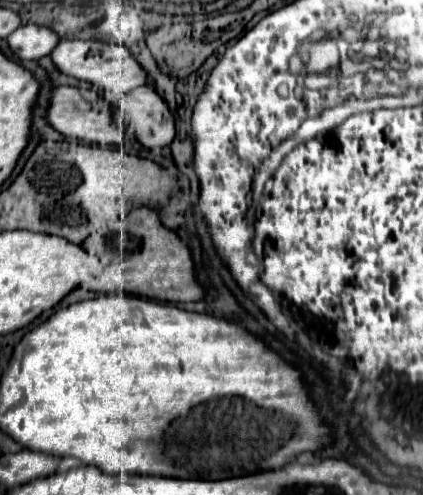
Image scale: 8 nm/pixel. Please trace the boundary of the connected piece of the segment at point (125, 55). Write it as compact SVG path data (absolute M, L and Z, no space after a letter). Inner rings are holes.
M62 41L56 45L50 53L52 63L62 71L64 75L76 77L80 81L86 81L102 91L112 91L112 93L126 93L132 91L134 87L140 87L146 83L146 75L142 67L130 57L126 47L120 45L106 45L100 41Z

